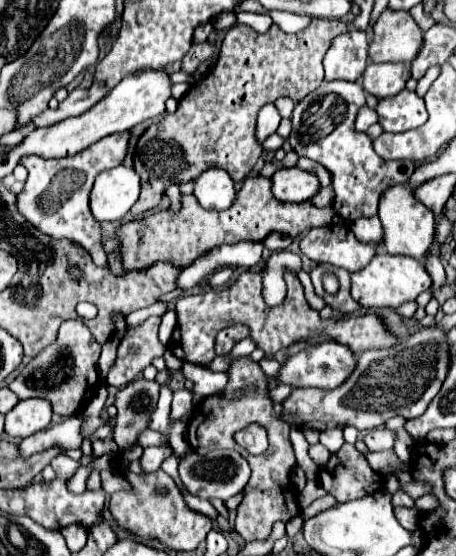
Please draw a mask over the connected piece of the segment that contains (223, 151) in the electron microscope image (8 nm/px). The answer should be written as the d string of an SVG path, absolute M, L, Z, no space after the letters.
M311 18L309 26L297 34L285 34L275 24L265 34L255 32L251 26L245 24L231 26L219 50L219 60L213 64L211 72L189 88L189 92L179 100L179 106L173 114L165 114L139 136L133 154L133 166L141 176L141 196L131 208L133 214L143 214L147 210L157 208L165 194L167 184L193 182L209 168L227 170L227 174L237 184L243 182L253 170L257 158L261 156L261 146L253 138L257 112L267 102L274 102L281 96L291 96L294 102L299 102L305 94L315 90L323 82L321 62L325 52L329 50L331 42L345 32L347 32L347 24L343 20L327 20L327 18Z

